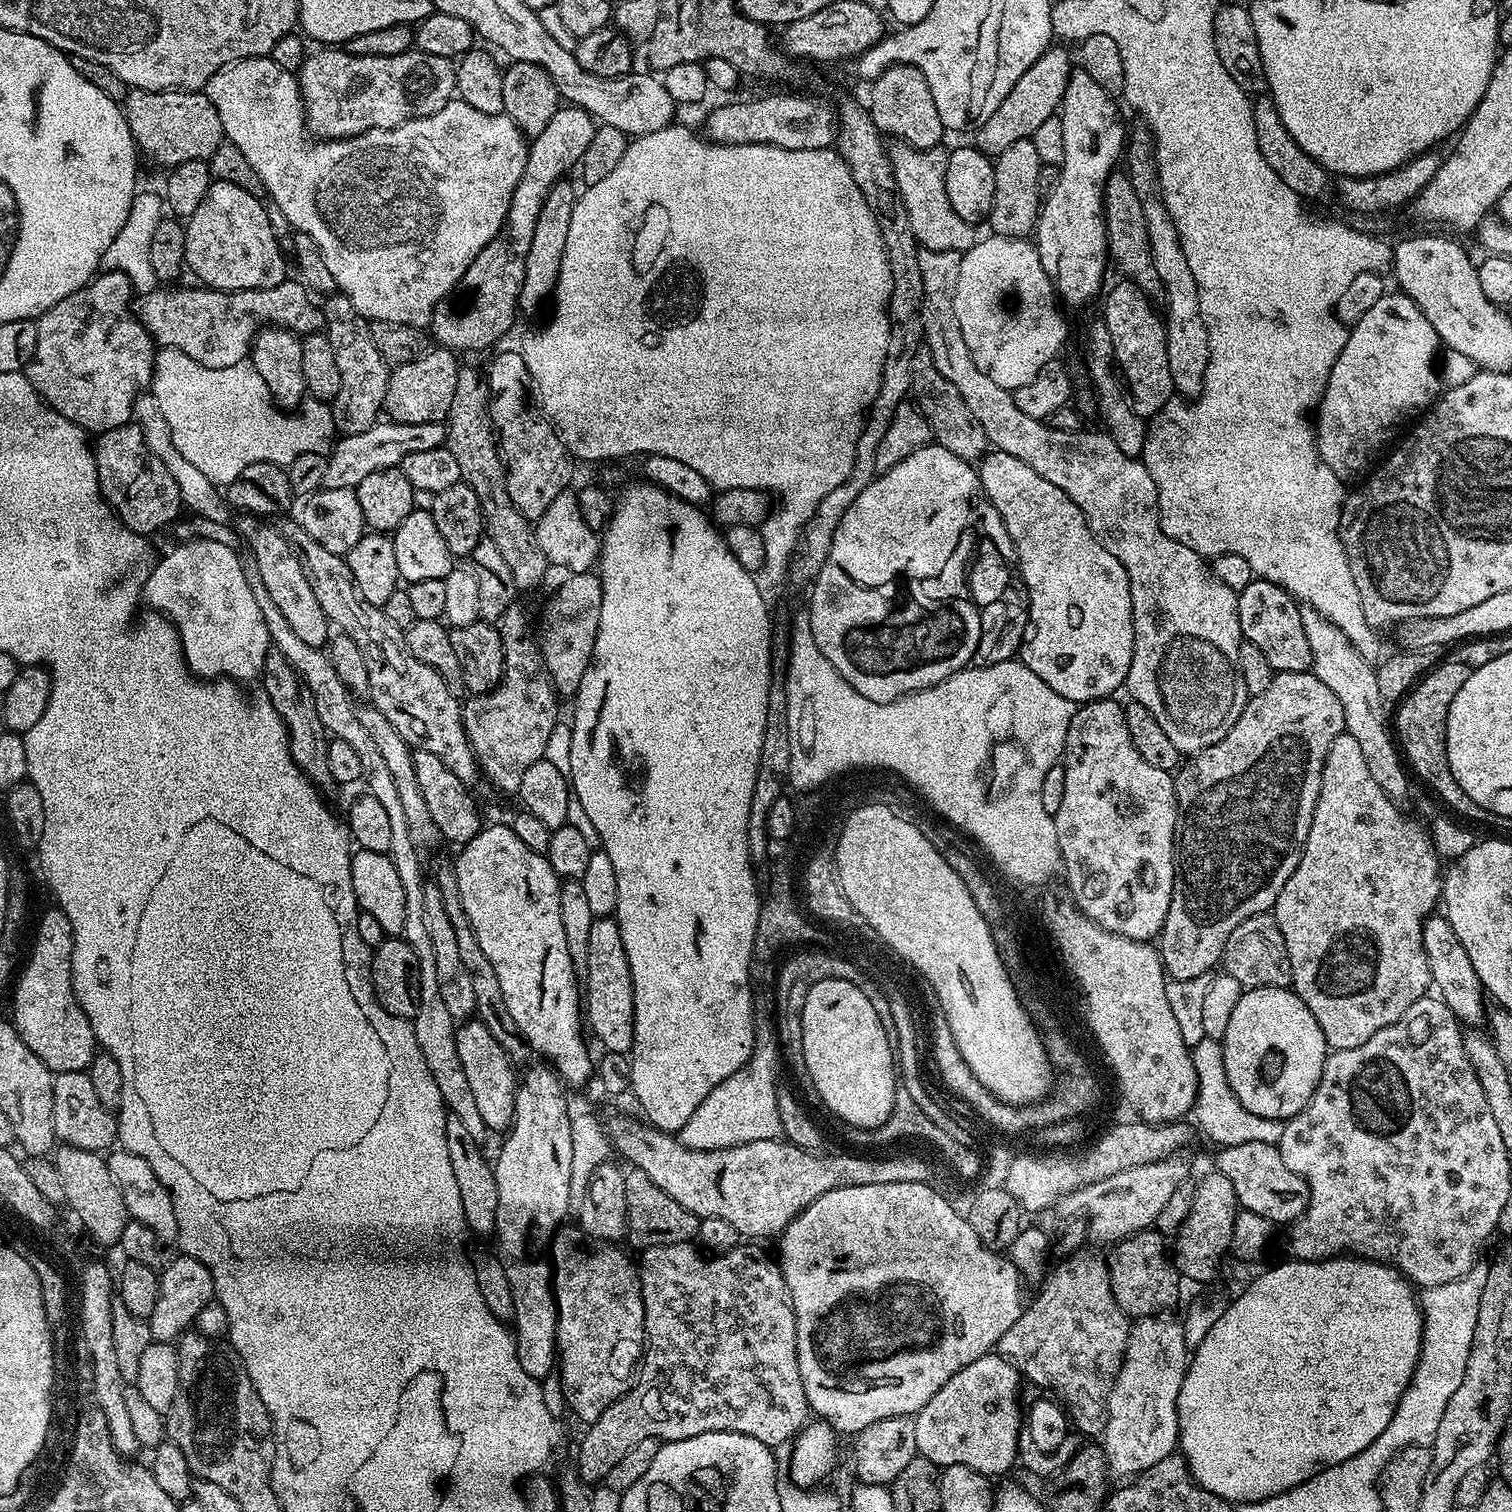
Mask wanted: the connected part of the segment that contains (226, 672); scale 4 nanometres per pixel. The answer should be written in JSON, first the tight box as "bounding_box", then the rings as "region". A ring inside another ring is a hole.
{"bounding_box":[142,540,270,682],"region":[[[192,540],[189,544],[182,544],[174,549],[165,560],[160,560],[156,564],[156,569],[148,576],[144,588],[142,584],[142,596],[148,599],[149,609],[155,610],[157,613],[163,614],[167,619],[171,620],[176,626],[176,631],[180,634],[180,643],[184,650],[185,659],[188,661],[188,667],[197,677],[200,678],[227,678],[237,682],[245,682],[244,680],[252,680],[261,675],[264,670],[264,659],[268,657],[270,651],[270,641],[268,631],[266,630],[266,622],[262,618],[262,610],[258,606],[258,598],[254,598],[254,590],[252,589],[253,581],[248,580],[248,576],[244,573],[244,564],[240,561],[240,556],[228,544],[223,544],[220,540]]]}

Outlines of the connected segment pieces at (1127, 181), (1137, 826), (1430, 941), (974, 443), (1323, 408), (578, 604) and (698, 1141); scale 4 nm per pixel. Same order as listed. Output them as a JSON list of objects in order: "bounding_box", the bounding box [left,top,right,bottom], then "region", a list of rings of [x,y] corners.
[{"bounding_box":[1104,171,1160,293],"region":[[[1123,171],[1113,172],[1104,187],[1104,221],[1108,235],[1108,255],[1111,263],[1120,267],[1119,275],[1131,280],[1146,293],[1159,293],[1160,279],[1150,250],[1150,238],[1146,234],[1142,196],[1132,184],[1131,175]]]},{"bounding_box":[1056,700,1178,941],"region":[[[1090,700],[1076,709],[1064,755],[1066,790],[1056,815],[1063,875],[1068,875],[1071,903],[1108,932],[1131,940],[1151,941],[1164,931],[1173,892],[1178,888],[1178,805],[1169,773],[1150,766],[1134,746],[1121,701]]]},{"bounding_box":[1424,915,1486,1026],"region":[[[1433,915],[1424,921],[1424,949],[1426,960],[1430,962],[1430,974],[1435,991],[1444,1005],[1456,1015],[1464,1026],[1476,1026],[1486,1016],[1484,1000],[1486,993],[1478,978],[1478,970],[1474,970],[1474,962],[1470,962],[1470,954],[1466,954],[1466,946],[1462,946],[1458,934],[1454,934],[1454,926],[1450,926],[1447,916]]]},{"bounding_box":[910,362,989,462],"region":[[[931,362],[921,363],[917,367],[912,376],[910,396],[920,413],[930,422],[933,441],[950,450],[950,454],[958,454],[958,458],[976,462],[989,451],[986,430],[982,430],[978,418],[970,414],[970,406],[962,402],[962,394],[958,394],[957,388],[947,378],[942,378],[940,371]]]},{"bounding_box":[1314,290,1442,482],"region":[[[1399,290],[1389,291],[1382,298],[1378,298],[1378,302],[1370,306],[1369,312],[1357,324],[1351,325],[1346,346],[1342,346],[1330,370],[1328,385],[1320,398],[1318,415],[1314,420],[1316,449],[1339,480],[1351,482],[1355,476],[1363,477],[1381,459],[1385,449],[1421,413],[1436,403],[1442,392],[1438,356],[1436,360],[1436,348],[1440,347],[1440,335],[1434,330],[1424,311]]]},{"bounding_box":[538,571,602,697],"region":[[[595,571],[574,572],[563,577],[560,589],[548,600],[544,613],[540,616],[540,636],[538,632],[538,647],[540,657],[544,659],[544,671],[547,672],[552,685],[556,687],[561,697],[575,697],[580,688],[582,678],[592,661],[594,654],[594,642],[598,634],[598,614],[602,610],[602,586],[599,575]]]},{"bounding_box":[678,1058,783,1152],"region":[[[753,1058],[730,1078],[726,1078],[690,1114],[678,1133],[678,1140],[687,1148],[697,1148],[699,1152],[715,1148],[733,1148],[755,1140],[778,1140],[783,1137],[782,1118],[778,1114],[776,1097],[776,1064],[772,1060]]]}]

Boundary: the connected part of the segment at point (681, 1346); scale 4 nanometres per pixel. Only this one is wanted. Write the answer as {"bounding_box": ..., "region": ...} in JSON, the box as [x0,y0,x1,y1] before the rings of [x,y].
{"bounding_box":[575,1243,810,1486],"region":[[[691,1243],[675,1244],[674,1246],[658,1246],[647,1249],[644,1256],[638,1260],[638,1275],[640,1278],[640,1293],[644,1303],[644,1338],[645,1346],[642,1353],[642,1363],[638,1368],[638,1379],[634,1387],[625,1392],[603,1414],[587,1425],[584,1437],[580,1440],[580,1453],[576,1456],[575,1471],[580,1473],[588,1486],[607,1481],[610,1470],[622,1462],[622,1457],[630,1454],[638,1442],[646,1438],[654,1438],[661,1442],[694,1438],[694,1434],[710,1434],[711,1432],[737,1432],[748,1434],[750,1438],[758,1438],[758,1442],[769,1446],[784,1444],[793,1439],[804,1427],[810,1416],[806,1390],[802,1386],[802,1374],[798,1374],[798,1350],[796,1349],[796,1319],[792,1303],[788,1300],[788,1291],[780,1273],[779,1263],[772,1260],[760,1248],[743,1248],[737,1246],[723,1254],[708,1255]]]}

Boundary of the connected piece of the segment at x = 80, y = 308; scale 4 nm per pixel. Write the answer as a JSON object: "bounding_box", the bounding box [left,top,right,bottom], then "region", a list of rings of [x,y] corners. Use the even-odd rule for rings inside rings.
{"bounding_box":[26,271,153,434],"region":[[[101,271],[83,288],[62,298],[62,302],[39,317],[36,326],[38,346],[34,346],[32,360],[26,369],[28,380],[49,408],[89,434],[109,432],[129,423],[133,419],[132,405],[137,395],[152,383],[153,338],[141,328],[139,319],[129,309],[129,313],[124,309],[128,303],[133,303],[132,292],[134,285],[128,276],[121,272]]]}

